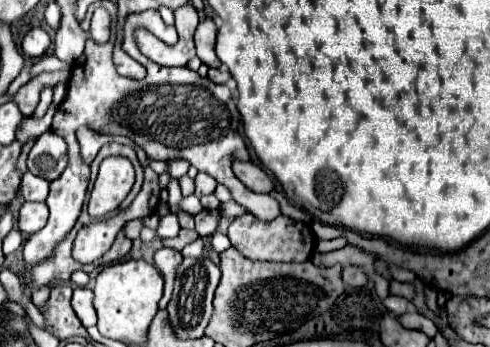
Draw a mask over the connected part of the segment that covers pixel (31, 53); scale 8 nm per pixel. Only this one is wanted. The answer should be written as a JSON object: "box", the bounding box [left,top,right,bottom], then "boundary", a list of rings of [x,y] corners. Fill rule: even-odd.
{"box":[22,28,50,58],"boundary":[[[32,28],[22,40],[22,52],[28,58],[42,58],[50,46],[50,36],[42,28]]]}

